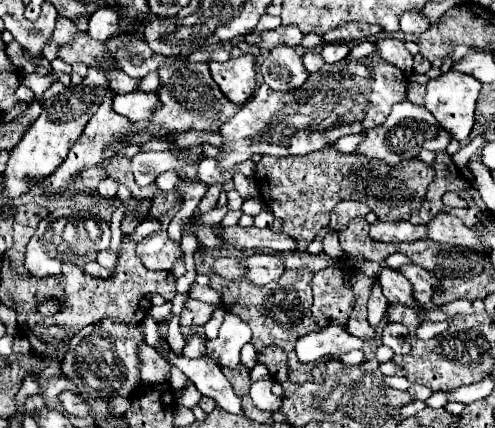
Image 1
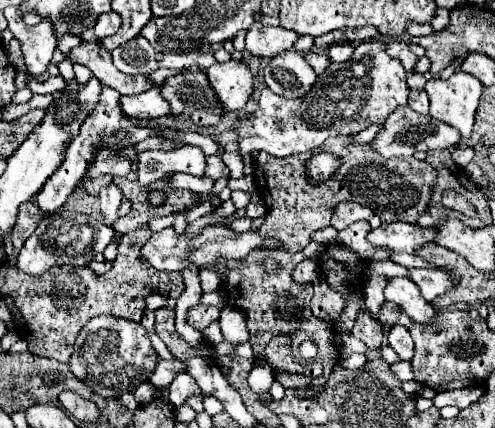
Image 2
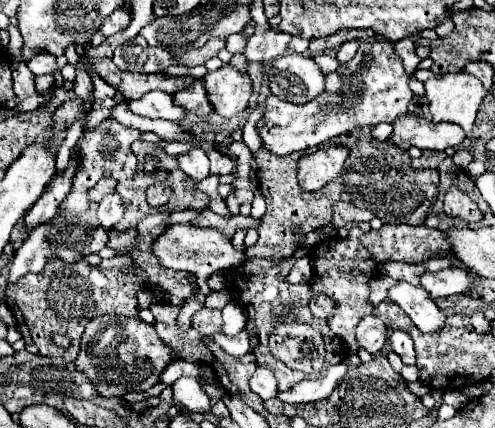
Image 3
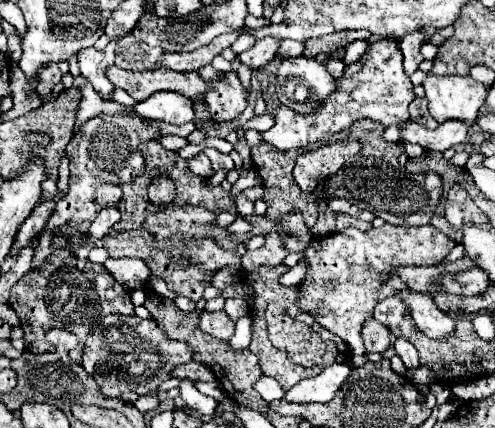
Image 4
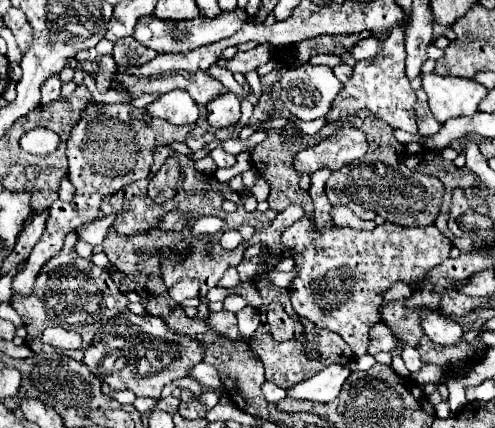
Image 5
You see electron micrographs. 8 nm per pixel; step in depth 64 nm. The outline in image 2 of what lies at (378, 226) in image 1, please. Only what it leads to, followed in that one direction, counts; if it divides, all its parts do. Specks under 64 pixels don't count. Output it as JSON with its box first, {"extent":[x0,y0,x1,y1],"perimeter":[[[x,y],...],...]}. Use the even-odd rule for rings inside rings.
{"extent":[368,222,436,254],"perimeter":[[[382,222],[380,228],[370,230],[368,240],[374,246],[386,246],[392,252],[408,252],[412,254],[416,248],[434,242],[436,228],[422,228],[418,224],[406,222]]]}

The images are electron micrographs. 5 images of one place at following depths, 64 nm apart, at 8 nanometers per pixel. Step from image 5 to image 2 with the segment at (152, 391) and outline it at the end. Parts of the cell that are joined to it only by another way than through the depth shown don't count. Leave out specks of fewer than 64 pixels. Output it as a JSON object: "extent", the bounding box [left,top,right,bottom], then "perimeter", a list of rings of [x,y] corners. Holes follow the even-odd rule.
{"extent":[68,316,158,398],"perimeter":[[[104,316],[104,328],[98,332],[88,332],[88,328],[84,328],[84,334],[76,338],[76,350],[70,356],[68,366],[72,368],[72,374],[78,380],[84,380],[84,384],[88,384],[88,388],[92,388],[98,396],[120,398],[146,382],[148,374],[154,372],[156,358],[158,356],[152,350],[142,324],[116,316]]]}

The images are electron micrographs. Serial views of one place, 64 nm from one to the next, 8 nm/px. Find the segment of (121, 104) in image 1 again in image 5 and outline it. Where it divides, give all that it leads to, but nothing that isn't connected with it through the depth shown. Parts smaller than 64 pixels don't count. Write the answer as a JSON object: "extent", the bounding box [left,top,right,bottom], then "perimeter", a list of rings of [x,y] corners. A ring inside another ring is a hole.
{"extent":[146,90,198,124],"perimeter":[[[172,90],[146,106],[150,116],[162,118],[170,124],[194,124],[198,120],[198,106],[184,90]]]}

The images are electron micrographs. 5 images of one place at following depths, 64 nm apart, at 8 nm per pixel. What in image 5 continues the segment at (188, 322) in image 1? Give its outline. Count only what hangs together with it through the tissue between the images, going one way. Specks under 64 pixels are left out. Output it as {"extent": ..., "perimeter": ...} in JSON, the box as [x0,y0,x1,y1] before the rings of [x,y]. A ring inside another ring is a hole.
{"extent":[208,310,238,340],"perimeter":[[[220,310],[220,312],[212,312],[208,316],[208,326],[228,338],[228,340],[238,340],[238,326],[236,326],[236,316],[232,312],[226,312],[226,310]]]}

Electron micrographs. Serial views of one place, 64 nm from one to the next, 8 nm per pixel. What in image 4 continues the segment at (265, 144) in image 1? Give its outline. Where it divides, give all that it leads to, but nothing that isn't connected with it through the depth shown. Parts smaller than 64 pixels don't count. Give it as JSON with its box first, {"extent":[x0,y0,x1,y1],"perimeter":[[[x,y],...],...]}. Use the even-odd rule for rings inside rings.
{"extent":[264,38,414,152],"perimeter":[[[382,38],[370,43],[366,54],[358,62],[346,66],[342,78],[336,80],[336,90],[324,100],[320,110],[312,112],[312,116],[300,116],[288,106],[278,106],[274,112],[276,124],[264,132],[264,142],[274,146],[278,152],[286,152],[322,142],[324,138],[340,134],[364,118],[382,122],[384,126],[400,124],[410,118],[408,104],[414,98],[412,82],[402,70],[402,52],[398,50],[398,42],[392,38]]]}

